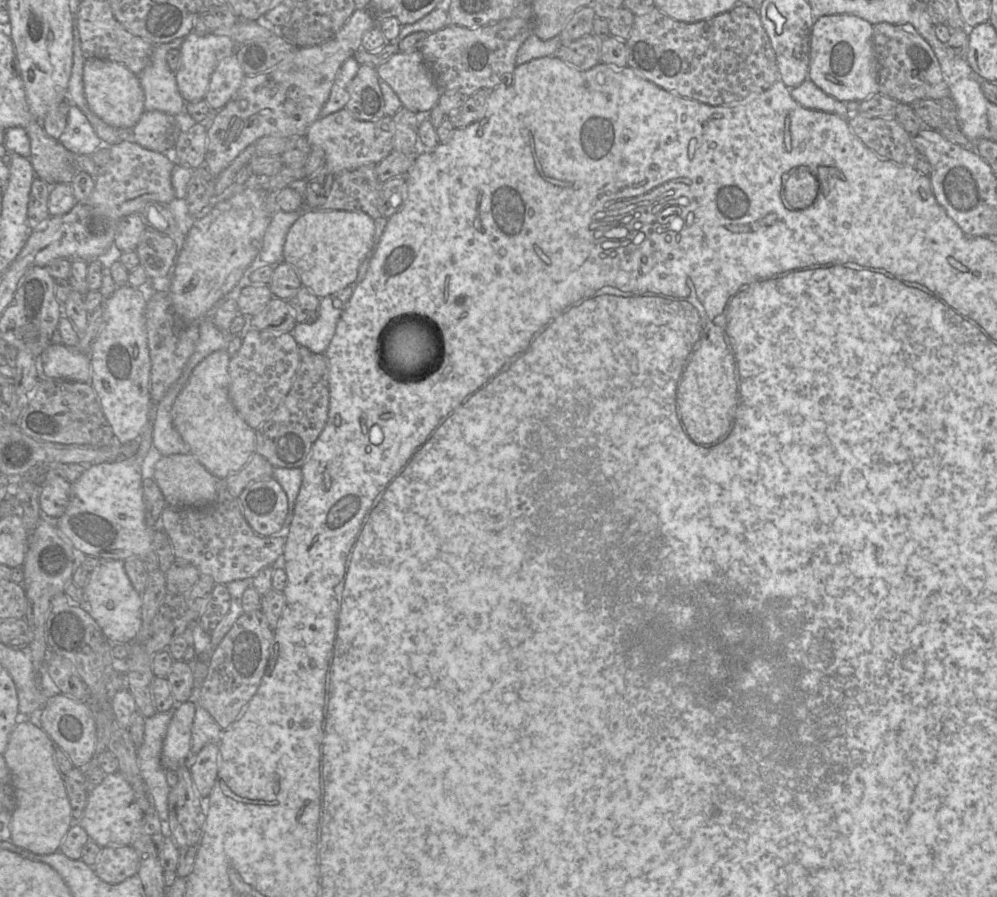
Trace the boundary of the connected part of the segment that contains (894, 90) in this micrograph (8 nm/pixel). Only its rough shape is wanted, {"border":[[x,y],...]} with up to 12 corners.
{"border":[[877,23],[878,93],[904,104],[950,97],[911,24]]}

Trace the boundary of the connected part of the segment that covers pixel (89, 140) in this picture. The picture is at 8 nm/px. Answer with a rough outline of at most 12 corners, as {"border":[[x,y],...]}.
{"border":[[74,104],[58,141],[74,155],[91,155],[103,143]]}

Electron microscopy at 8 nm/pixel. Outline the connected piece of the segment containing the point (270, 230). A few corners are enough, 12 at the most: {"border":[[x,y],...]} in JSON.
{"border":[[274,210],[258,264],[283,261],[286,235],[302,212]]}

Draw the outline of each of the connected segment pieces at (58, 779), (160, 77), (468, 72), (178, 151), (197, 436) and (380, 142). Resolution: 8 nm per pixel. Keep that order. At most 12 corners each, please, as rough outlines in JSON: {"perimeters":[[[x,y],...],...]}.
{"perimeters":[[[21,716],[4,752],[10,841],[59,851],[74,824],[55,744]],[[184,38],[154,46],[151,62],[137,75],[145,111],[186,112],[166,54]],[[533,3],[479,28],[448,25],[420,52],[440,93],[513,75]],[[200,123],[179,132],[175,164],[191,169],[204,164],[207,129]],[[227,349],[192,370],[171,409],[218,479],[256,452],[229,397]],[[343,108],[308,128],[338,174],[393,150],[392,117],[358,120]]]}

